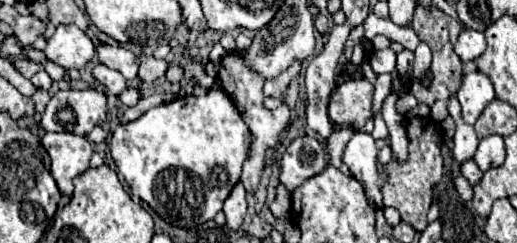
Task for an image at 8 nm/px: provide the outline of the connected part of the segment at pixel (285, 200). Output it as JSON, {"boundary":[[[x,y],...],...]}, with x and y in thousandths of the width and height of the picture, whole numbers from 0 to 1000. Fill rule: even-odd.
{"boundary":[[[538,757],[538,765],[534,765],[534,815],[530,815],[530,831],[522,831],[522,848],[518,848],[534,905],[549,905],[553,881],[559,881],[563,864],[563,819],[565,798],[553,782],[553,765]]]}

